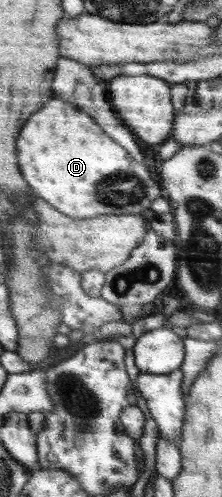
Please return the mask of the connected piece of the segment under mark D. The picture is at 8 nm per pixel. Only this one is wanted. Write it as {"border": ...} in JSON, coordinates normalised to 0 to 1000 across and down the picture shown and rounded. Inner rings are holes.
{"border":[[[239,193],[207,209],[194,221],[176,221],[176,229],[158,229],[158,237],[140,237],[140,245],[117,245],[122,254],[99,256],[77,290],[86,334],[104,334],[104,358],[140,366],[135,378],[153,392],[333,441],[446,433],[640,433],[680,414],[680,406],[725,394],[716,374],[680,362],[644,332],[581,322],[568,298],[491,278],[410,233],[257,193]]]}

